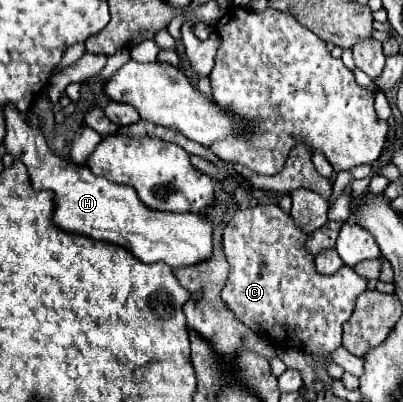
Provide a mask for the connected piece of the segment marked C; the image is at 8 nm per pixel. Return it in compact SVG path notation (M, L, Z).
M257 204L245 210L237 210L225 224L223 232L223 252L229 262L229 276L225 288L221 290L221 300L235 314L237 320L241 320L253 332L261 334L275 348L293 346L309 354L313 358L317 380L329 386L331 382L335 382L335 378L327 372L327 366L331 364L329 356L335 348L341 346L341 326L349 320L357 296L367 290L367 280L355 274L351 266L343 266L331 276L321 276L315 270L313 256L305 248L307 238L309 236L305 236L305 232L295 226L291 214L283 212L277 204Z

